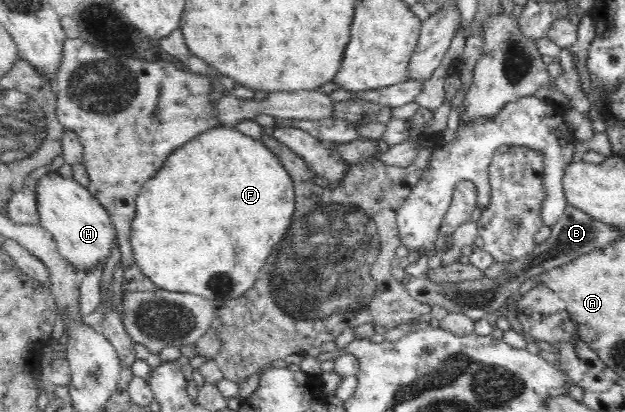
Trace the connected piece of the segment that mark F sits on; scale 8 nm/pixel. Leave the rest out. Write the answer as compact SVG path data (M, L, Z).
M235 126L217 127L206 130L186 142L180 149L170 154L162 168L150 180L144 183L135 200L135 215L131 222L129 239L135 263L142 272L157 286L158 289L172 292L198 294L209 301L232 300L246 294L254 282L258 280L260 268L264 266L272 246L286 234L286 226L290 226L290 218L295 211L295 188L290 173L282 166L278 157L274 155L261 140L254 139L238 131Z

